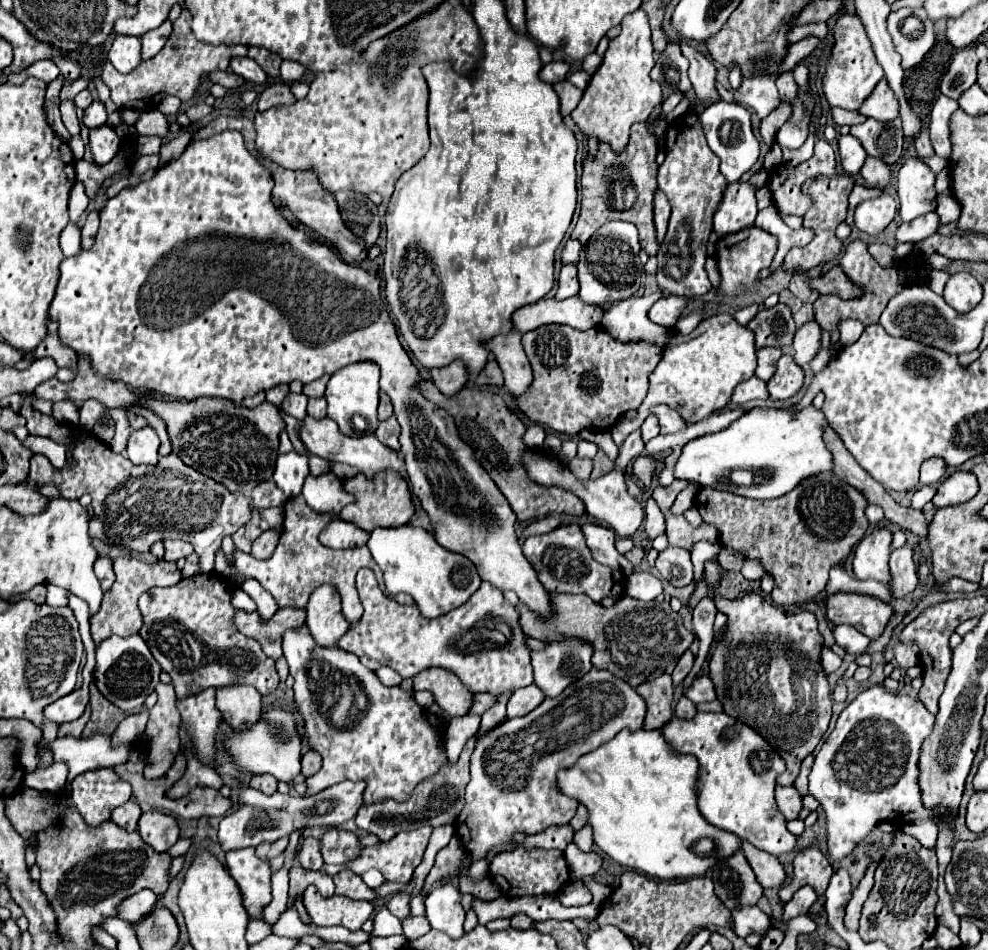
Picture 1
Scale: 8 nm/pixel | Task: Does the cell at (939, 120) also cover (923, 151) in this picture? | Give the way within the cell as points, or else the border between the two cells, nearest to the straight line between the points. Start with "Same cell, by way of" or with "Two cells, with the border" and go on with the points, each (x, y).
Two cells, with the border (926, 123), (928, 125), (928, 133), (930, 134), (930, 139), (934, 151), (936, 152), (936, 155)

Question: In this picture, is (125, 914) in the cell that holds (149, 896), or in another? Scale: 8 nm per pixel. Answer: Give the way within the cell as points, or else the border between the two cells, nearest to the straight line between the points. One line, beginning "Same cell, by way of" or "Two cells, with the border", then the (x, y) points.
Same cell, by way of (135, 900)

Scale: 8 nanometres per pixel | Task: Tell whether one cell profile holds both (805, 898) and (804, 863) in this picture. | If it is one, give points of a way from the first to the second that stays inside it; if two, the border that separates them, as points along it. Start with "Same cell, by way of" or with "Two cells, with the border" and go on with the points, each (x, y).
Two cells, with the border (785, 903), (791, 900), (793, 894), (799, 888), (806, 885), (812, 886), (818, 894), (818, 900), (813, 904), (810, 911), (811, 914)

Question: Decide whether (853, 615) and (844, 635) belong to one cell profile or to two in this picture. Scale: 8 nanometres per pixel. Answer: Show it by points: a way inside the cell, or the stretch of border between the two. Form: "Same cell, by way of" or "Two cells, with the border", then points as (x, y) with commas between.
Two cells, with the border (833, 626), (852, 626), (853, 628), (857, 628), (859, 632), (866, 634), (867, 638), (870, 638), (872, 641)

